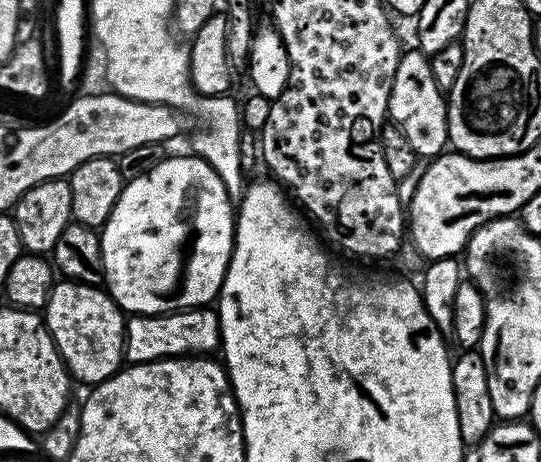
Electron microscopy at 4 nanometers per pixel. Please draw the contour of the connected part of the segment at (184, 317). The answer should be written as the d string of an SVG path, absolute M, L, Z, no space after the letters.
M188 309L169 315L131 317L126 320L126 324L125 359L131 365L176 357L211 357L221 347L219 316L211 309Z

